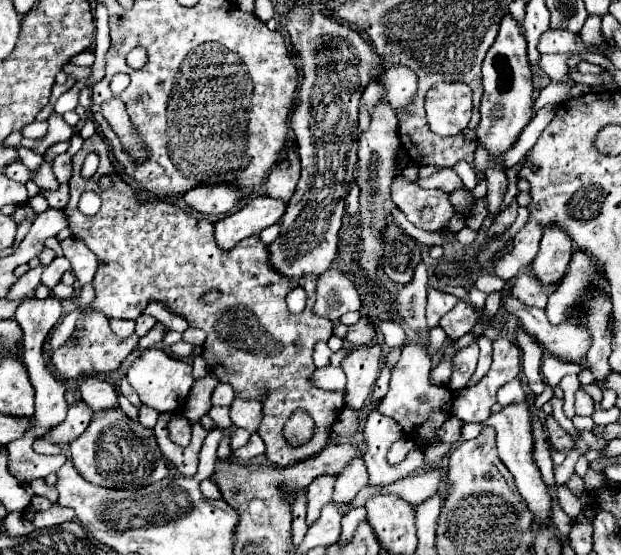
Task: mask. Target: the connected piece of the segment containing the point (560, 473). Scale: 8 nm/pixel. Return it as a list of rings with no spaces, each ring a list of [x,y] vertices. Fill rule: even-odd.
[[[572,449],[572,451],[568,453],[566,461],[564,461],[562,465],[554,467],[554,477],[556,477],[556,483],[558,483],[558,485],[564,485],[564,483],[570,481],[570,477],[574,475],[574,465],[576,465],[578,457],[580,457],[580,449]]]

